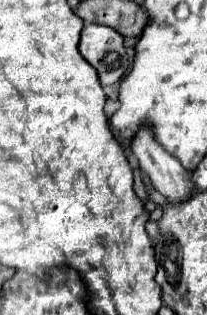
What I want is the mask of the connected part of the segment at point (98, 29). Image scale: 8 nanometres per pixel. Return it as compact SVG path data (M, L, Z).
M84 26L80 36L80 54L96 68L102 86L116 84L128 70L128 56L122 36L108 26Z

